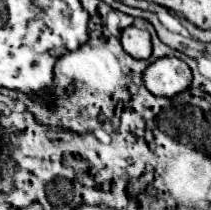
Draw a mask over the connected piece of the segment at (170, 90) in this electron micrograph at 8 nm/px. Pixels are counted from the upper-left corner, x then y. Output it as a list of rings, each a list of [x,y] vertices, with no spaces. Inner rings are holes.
[[[163,57],[145,69],[143,81],[153,95],[175,97],[191,85],[191,69],[181,59]]]

